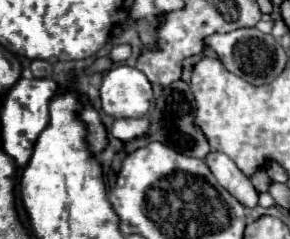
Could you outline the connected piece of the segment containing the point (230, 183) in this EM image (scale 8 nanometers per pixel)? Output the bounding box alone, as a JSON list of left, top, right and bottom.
[204,153,258,207]

